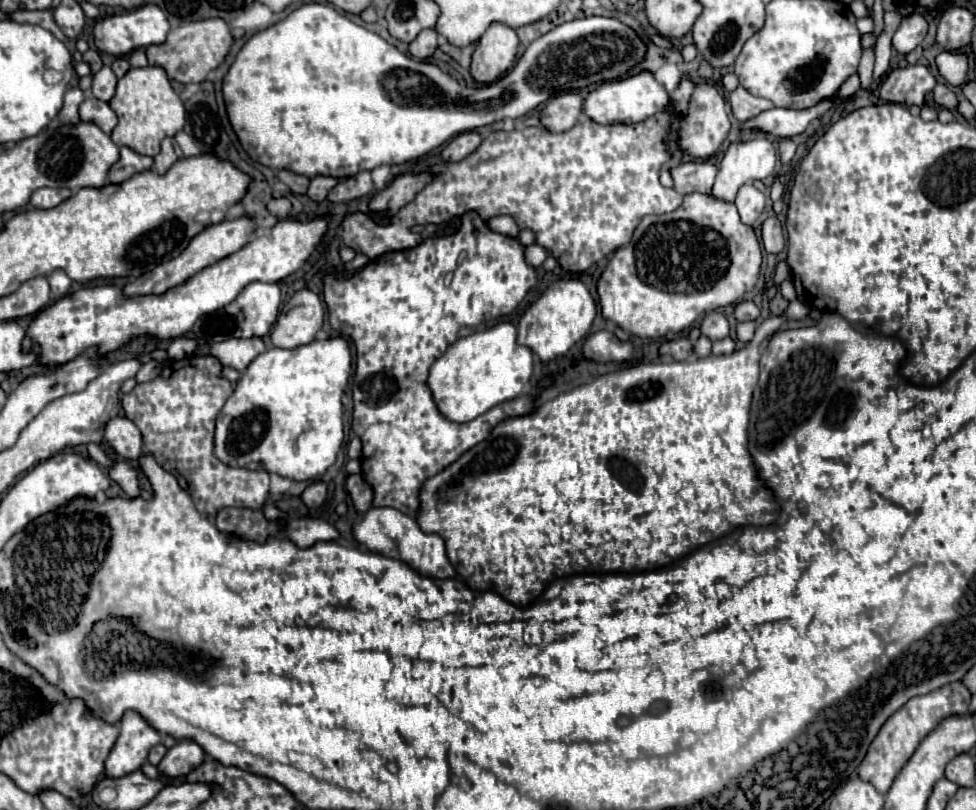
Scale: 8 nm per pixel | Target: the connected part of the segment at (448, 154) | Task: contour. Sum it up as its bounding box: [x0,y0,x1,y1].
[442,132,482,162]

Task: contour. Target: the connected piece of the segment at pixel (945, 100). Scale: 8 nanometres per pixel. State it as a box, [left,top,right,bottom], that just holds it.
[932,84,958,110]

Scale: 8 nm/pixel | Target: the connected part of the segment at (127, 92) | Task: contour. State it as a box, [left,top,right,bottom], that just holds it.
[108,66,186,156]

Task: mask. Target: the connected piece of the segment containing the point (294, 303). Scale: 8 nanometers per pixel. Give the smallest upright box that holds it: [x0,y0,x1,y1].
[270,290,324,348]

